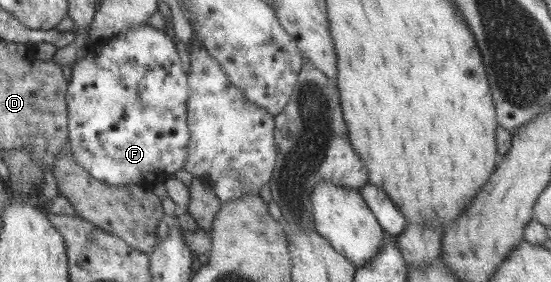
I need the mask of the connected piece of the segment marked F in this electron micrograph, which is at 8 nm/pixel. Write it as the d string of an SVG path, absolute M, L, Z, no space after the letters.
M141 22L138 25L130 27L128 30L112 36L100 45L90 46L87 54L82 58L76 59L71 65L71 75L67 81L65 91L66 109L67 109L67 145L71 151L74 161L82 167L90 177L102 181L108 185L136 184L144 185L146 183L156 183L158 175L170 175L176 173L182 168L187 156L187 143L189 140L189 131L186 121L186 104L189 94L187 84L187 72L183 68L181 59L176 52L174 43L163 29L152 28L152 26Z

